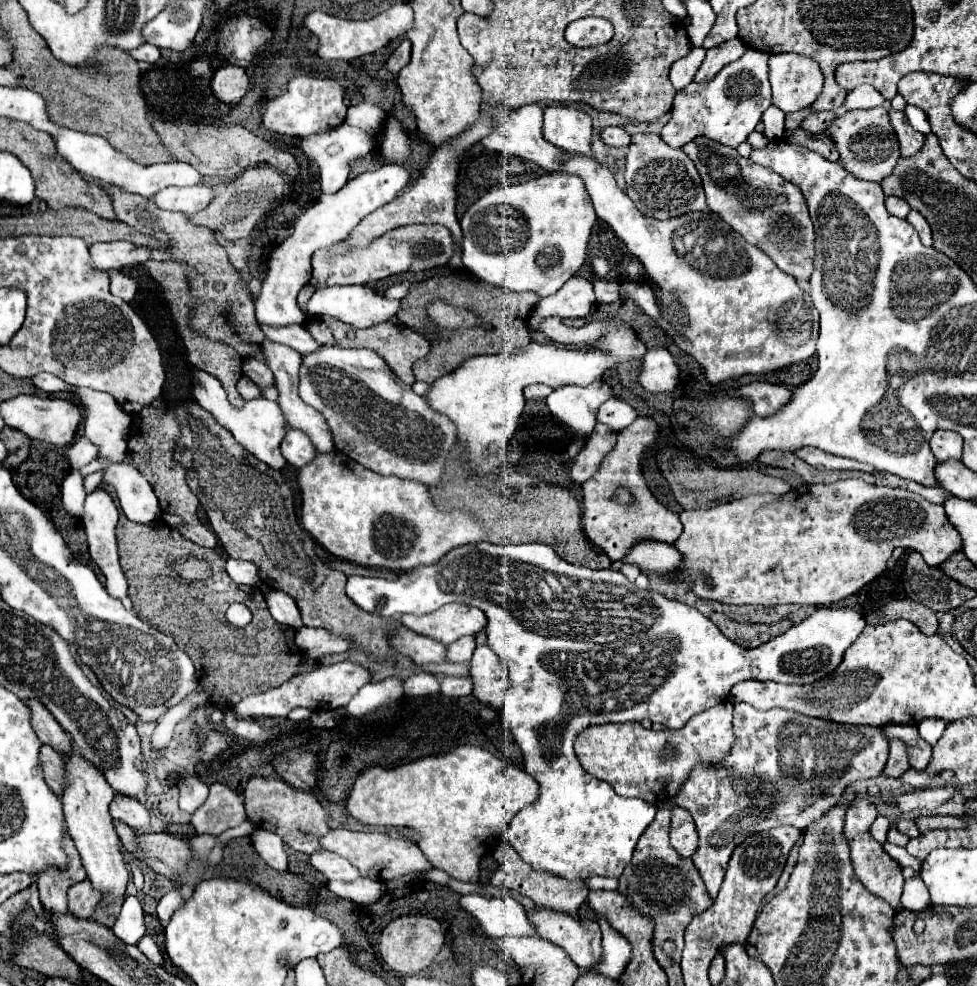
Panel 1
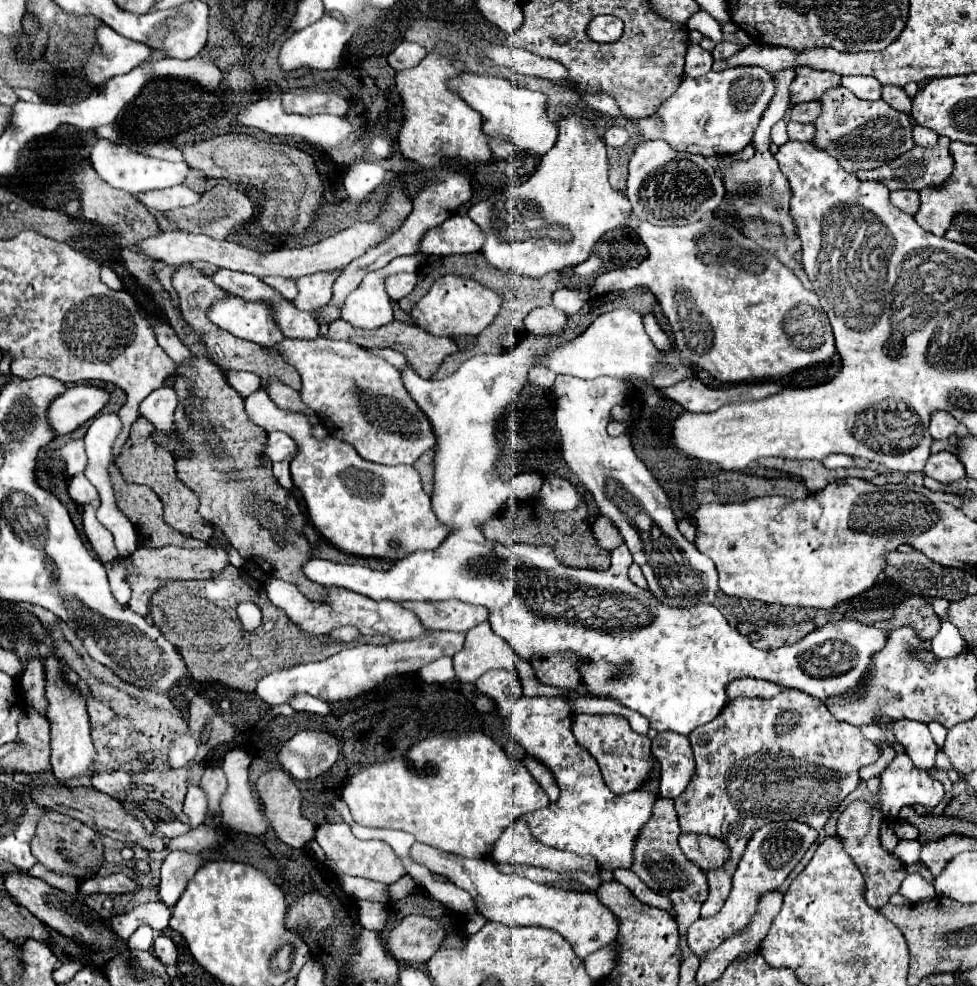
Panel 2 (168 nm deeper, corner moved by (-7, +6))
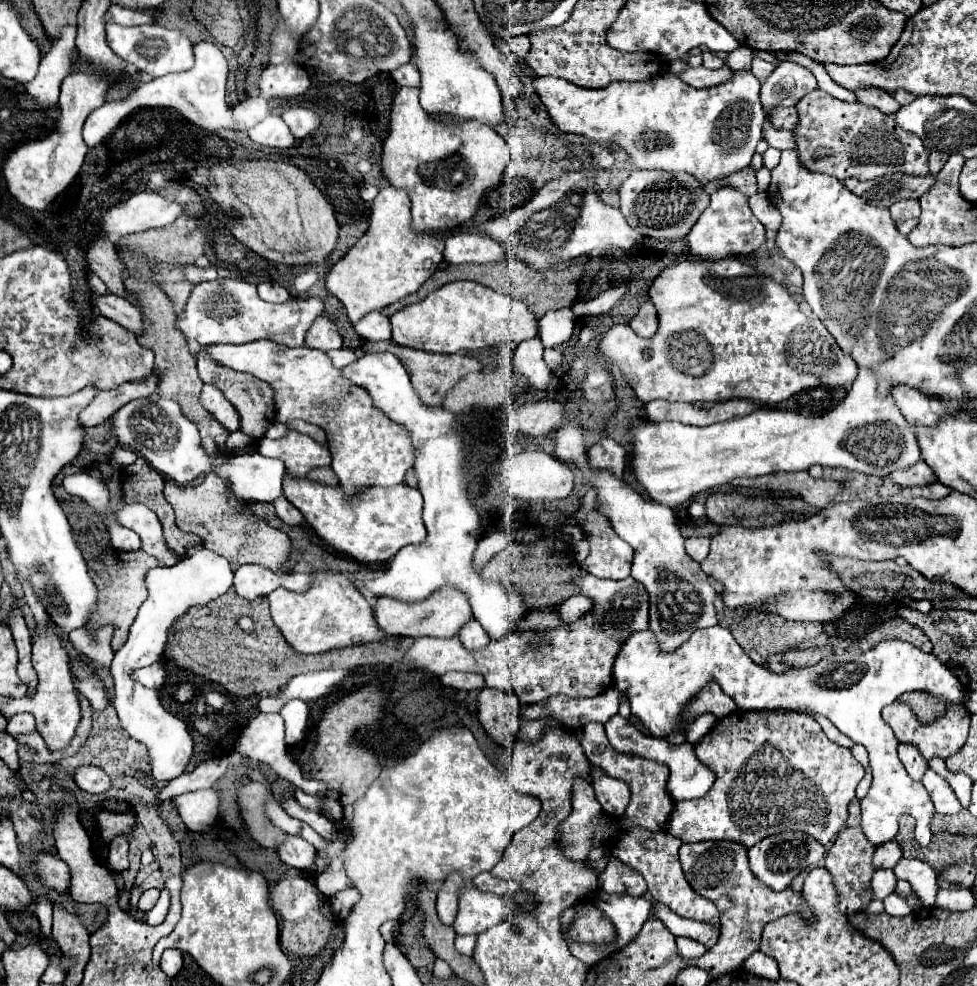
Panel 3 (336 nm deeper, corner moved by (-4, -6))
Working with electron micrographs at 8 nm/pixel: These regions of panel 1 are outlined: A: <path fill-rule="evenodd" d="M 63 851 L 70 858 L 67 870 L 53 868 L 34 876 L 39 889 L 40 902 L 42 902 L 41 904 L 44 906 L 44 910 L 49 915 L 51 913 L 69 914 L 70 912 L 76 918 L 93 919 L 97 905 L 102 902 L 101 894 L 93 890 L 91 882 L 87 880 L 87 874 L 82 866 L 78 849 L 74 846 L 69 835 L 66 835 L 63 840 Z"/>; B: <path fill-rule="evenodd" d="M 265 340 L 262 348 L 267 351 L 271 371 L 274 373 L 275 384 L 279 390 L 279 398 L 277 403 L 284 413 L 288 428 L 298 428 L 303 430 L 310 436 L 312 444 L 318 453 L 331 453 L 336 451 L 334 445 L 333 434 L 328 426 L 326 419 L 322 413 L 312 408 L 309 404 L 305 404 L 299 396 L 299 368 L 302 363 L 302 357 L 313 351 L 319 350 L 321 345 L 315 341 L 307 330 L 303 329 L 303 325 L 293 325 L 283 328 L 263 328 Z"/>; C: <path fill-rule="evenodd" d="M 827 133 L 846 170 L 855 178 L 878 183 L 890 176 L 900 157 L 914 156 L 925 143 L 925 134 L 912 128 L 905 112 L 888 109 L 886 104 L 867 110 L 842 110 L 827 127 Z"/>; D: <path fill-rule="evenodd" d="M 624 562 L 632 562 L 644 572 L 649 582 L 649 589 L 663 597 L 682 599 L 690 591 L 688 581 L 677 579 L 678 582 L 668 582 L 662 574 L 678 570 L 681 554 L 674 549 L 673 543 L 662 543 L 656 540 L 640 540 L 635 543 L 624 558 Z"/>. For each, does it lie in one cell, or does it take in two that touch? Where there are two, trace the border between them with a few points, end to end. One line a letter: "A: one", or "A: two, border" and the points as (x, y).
A: two, border (86, 879), (84, 878), (72, 884), (66, 890), (70, 911)
B: two, border (265, 339), (268, 338), (277, 343), (288, 345), (303, 356)
C: two, border (889, 109), (887, 111), (888, 118), (897, 138), (899, 154), (901, 156)
D: one

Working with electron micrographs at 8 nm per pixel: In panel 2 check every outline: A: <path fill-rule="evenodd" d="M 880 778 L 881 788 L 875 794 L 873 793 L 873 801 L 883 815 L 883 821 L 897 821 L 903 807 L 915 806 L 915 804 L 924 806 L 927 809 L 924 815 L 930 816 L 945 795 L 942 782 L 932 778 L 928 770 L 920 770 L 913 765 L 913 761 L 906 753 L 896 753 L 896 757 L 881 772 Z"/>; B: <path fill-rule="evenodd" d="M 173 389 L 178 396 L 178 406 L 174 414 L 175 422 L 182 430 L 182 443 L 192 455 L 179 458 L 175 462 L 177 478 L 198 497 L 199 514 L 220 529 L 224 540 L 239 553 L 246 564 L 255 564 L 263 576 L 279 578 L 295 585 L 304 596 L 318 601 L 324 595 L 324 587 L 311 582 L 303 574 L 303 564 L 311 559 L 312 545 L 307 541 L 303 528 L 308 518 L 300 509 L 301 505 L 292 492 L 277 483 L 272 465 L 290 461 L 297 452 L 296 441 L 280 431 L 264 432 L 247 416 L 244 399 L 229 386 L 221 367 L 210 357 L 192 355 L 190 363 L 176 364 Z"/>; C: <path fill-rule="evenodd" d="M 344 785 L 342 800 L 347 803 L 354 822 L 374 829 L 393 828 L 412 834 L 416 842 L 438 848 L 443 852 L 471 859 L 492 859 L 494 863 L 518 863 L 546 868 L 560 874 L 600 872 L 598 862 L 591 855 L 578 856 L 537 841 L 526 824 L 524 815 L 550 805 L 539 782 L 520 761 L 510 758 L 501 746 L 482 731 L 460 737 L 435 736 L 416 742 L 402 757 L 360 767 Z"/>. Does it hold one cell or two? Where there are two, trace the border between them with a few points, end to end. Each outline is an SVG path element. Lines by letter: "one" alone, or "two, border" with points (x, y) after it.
A: one
B: two, border (268, 433), (257, 461), (261, 465), (266, 462), (271, 465)
C: two, border (523, 817), (516, 819), (494, 842), (491, 852), (492, 858)

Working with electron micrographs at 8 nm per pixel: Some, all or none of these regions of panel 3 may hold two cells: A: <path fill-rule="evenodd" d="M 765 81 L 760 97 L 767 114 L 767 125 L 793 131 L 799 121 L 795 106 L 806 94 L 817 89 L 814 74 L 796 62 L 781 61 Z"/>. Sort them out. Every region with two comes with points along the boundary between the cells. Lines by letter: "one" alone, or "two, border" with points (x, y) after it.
A: two, border (794, 107), (777, 107), (770, 114), (768, 122)

